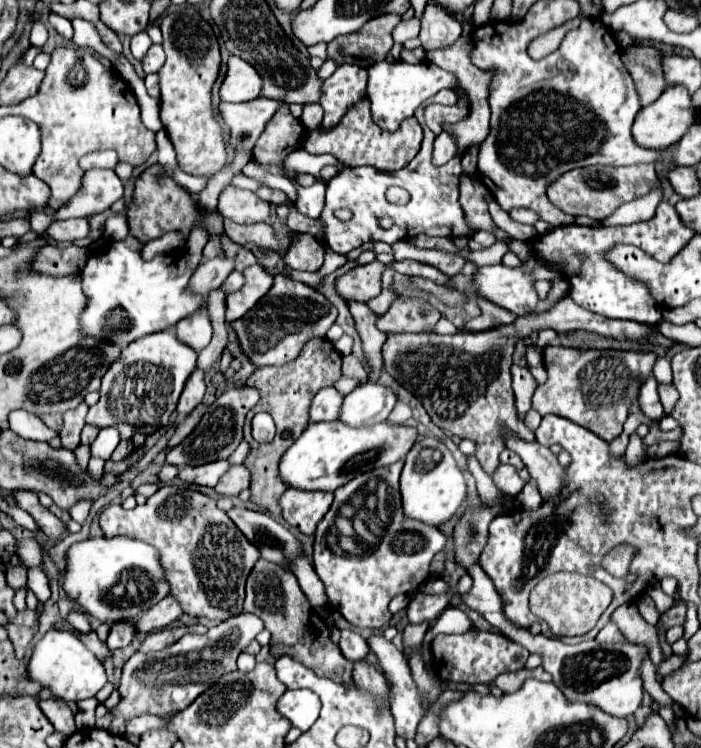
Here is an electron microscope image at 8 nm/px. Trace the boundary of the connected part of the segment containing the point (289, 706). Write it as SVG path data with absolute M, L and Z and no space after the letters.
M309 689L285 691L285 695L281 695L281 699L277 701L277 711L301 731L307 731L315 723L315 719L319 717L319 709L319 697Z

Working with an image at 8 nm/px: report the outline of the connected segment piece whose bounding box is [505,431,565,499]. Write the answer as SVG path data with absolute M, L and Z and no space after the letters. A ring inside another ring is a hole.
M505 431L505 441L511 451L515 451L523 463L527 465L531 477L537 481L539 493L543 499L549 499L549 495L561 493L561 483L565 479L565 467L559 465L557 457L549 451L549 447L543 447L539 443L525 443L517 435Z

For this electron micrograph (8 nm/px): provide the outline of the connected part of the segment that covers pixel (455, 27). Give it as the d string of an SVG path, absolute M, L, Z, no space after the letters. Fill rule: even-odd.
M427 3L421 17L421 33L419 39L423 49L441 49L455 43L461 35L461 23L441 5Z

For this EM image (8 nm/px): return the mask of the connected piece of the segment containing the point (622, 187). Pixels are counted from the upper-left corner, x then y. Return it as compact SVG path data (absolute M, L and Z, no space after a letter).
M637 163L637 165L629 165L629 167L595 165L595 167L585 167L585 169L573 169L573 171L561 175L559 181L555 181L547 189L547 197L555 207L559 207L561 211L565 211L573 217L587 215L591 219L603 221L619 205L633 201L641 195L647 195L651 189L657 187L657 181L655 163Z

